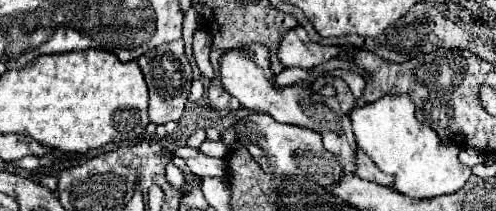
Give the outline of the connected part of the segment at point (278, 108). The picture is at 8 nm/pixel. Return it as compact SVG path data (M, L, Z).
M250 44L244 50L232 50L220 58L220 74L224 88L238 98L238 102L254 112L266 112L274 116L278 122L294 124L302 128L310 128L322 136L324 148L340 160L340 166L346 174L356 172L356 140L352 134L350 118L340 110L340 104L334 96L324 98L318 94L310 94L304 86L274 86L272 70L268 62L268 48L262 44Z

